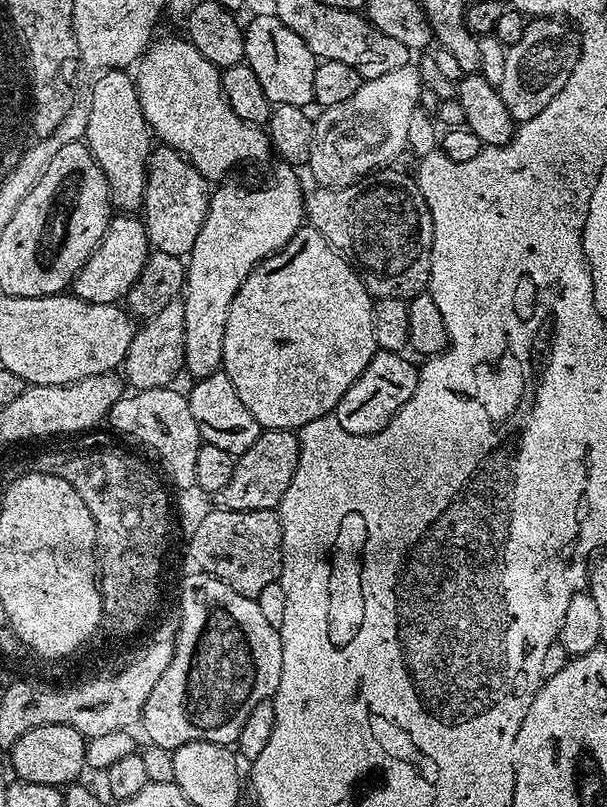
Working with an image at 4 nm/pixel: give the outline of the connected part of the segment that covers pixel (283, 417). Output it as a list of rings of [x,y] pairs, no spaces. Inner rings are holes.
[[[302,226],[284,246],[265,260],[257,264],[256,269],[242,282],[238,294],[234,294],[234,302],[230,302],[230,314],[226,314],[226,338],[224,339],[224,362],[222,365],[223,372],[234,382],[234,390],[238,390],[238,398],[242,398],[242,403],[250,414],[259,422],[261,429],[286,428],[289,430],[299,430],[304,428],[314,418],[335,413],[338,402],[350,386],[370,366],[374,354],[378,351],[376,339],[374,338],[374,314],[372,305],[374,297],[368,293],[363,280],[360,279],[359,272],[352,267],[350,261],[345,256],[333,248],[332,243],[327,240],[322,233],[311,226]]]

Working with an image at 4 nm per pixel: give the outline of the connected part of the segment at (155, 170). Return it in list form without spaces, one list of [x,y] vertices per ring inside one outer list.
[[[167,146],[153,147],[148,153],[148,173],[142,205],[142,219],[144,229],[148,231],[149,245],[162,254],[187,257],[202,230],[202,222],[206,222],[209,195],[209,181],[205,180],[204,175],[178,149]]]

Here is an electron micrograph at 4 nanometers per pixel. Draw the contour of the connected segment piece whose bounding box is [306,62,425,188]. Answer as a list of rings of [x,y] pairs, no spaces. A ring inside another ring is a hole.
[[[410,62],[406,66],[398,66],[398,70],[382,74],[382,78],[364,80],[360,89],[351,98],[346,98],[346,102],[338,102],[338,106],[323,109],[319,113],[321,116],[316,116],[314,120],[313,142],[306,163],[307,170],[312,171],[312,176],[316,179],[315,183],[329,188],[341,188],[368,176],[371,172],[389,167],[396,162],[392,160],[405,155],[408,146],[406,130],[410,130],[410,114],[414,114],[418,107],[420,91],[424,87],[419,67]]]

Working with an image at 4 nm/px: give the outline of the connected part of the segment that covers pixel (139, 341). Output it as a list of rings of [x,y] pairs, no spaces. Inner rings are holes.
[[[177,298],[165,306],[159,314],[147,317],[137,327],[130,342],[128,356],[122,365],[122,376],[133,389],[167,388],[184,368],[184,331],[186,330],[186,310],[183,299]]]

